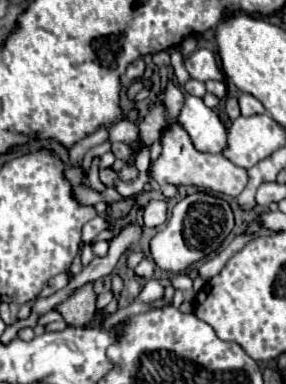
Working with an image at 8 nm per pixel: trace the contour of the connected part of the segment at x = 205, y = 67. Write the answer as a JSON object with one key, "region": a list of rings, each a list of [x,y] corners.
{"region":[[[198,49],[196,53],[192,53],[186,59],[186,71],[190,73],[192,79],[198,79],[198,81],[210,81],[210,79],[224,81],[224,73],[218,67],[216,55],[208,49]]]}

